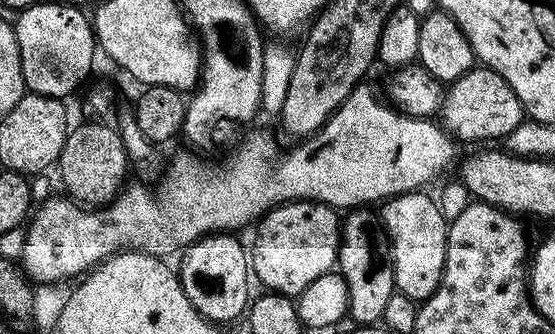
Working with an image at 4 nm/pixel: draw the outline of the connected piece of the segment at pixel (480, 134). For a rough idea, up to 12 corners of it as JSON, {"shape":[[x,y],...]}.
{"shape":[[474,66],[439,116],[458,141],[508,138],[523,105],[504,76]]}

